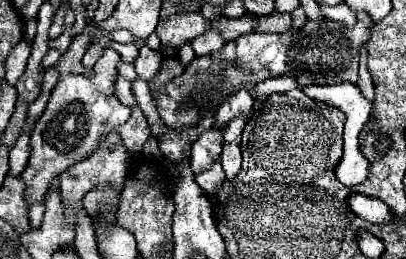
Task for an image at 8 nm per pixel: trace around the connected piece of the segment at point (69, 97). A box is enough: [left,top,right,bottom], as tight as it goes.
[22,48,132,206]

